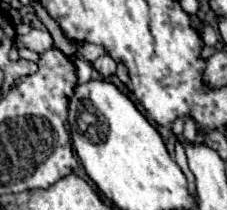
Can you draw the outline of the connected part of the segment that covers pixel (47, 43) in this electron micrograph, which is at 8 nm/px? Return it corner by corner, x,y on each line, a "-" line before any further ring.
32,29
28,35
18,35
16,37
16,45
18,47
26,47
30,51
38,51
38,53
44,53
52,47
52,37
48,31
38,31
38,29

